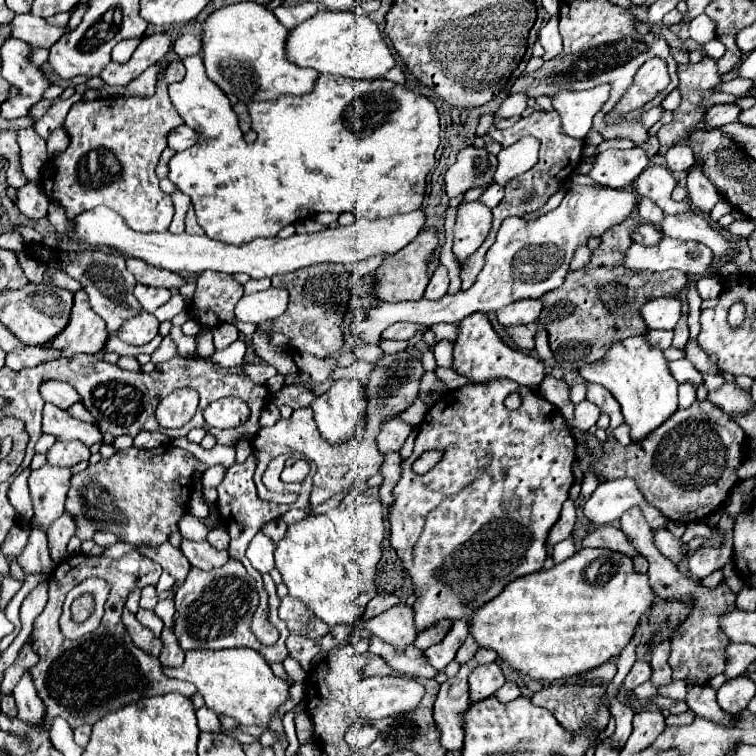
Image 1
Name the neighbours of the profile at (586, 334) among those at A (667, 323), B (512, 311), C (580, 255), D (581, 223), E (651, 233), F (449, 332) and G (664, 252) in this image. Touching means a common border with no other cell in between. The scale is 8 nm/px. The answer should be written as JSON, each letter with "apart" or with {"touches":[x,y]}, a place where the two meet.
{"A":{"touches":[646,302]},"B":{"touches":[540,310]},"C":{"touches":[583,265]},"D":{"touches":[555,287]},"E":{"touches":[633,231]},"F":"apart","G":{"touches":[648,270]}}

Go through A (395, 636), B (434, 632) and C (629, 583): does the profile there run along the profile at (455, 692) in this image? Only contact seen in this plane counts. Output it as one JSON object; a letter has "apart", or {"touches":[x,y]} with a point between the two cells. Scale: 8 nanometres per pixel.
{"A":"apart","B":"apart","C":{"touches":[491,650]}}

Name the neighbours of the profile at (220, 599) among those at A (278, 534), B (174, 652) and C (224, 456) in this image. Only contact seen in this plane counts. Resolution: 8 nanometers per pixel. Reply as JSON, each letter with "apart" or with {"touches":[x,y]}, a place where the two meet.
{"A":"apart","B":{"touches":[177,640]},"C":"apart"}

